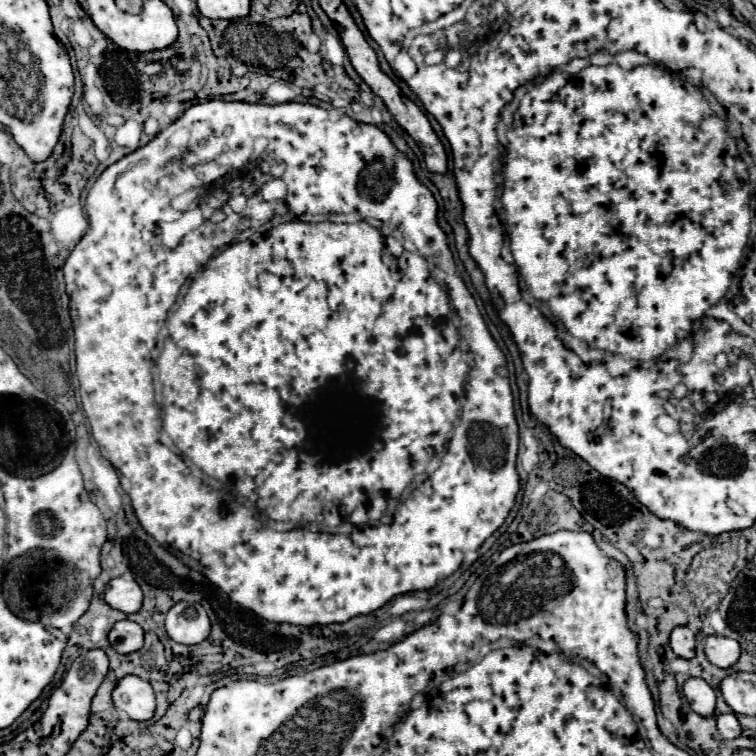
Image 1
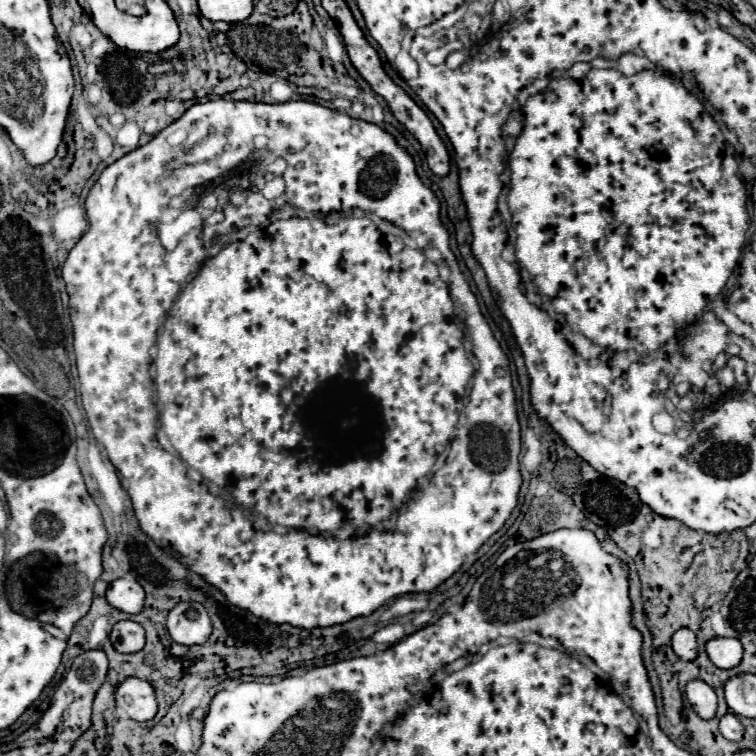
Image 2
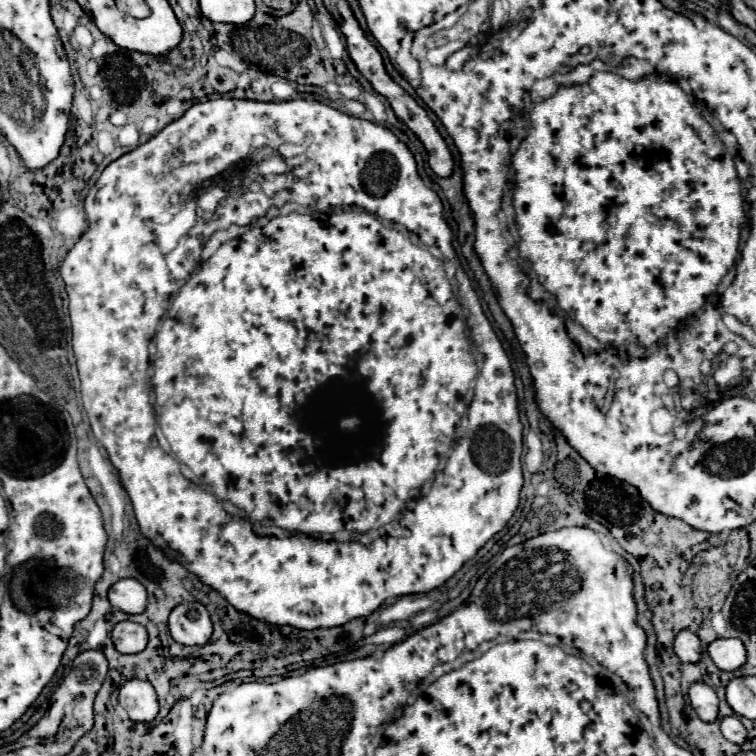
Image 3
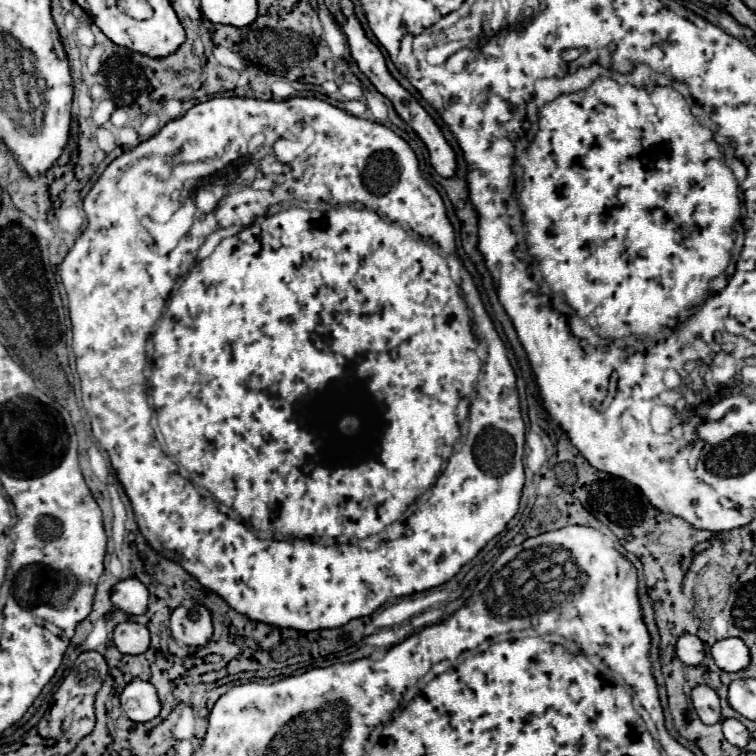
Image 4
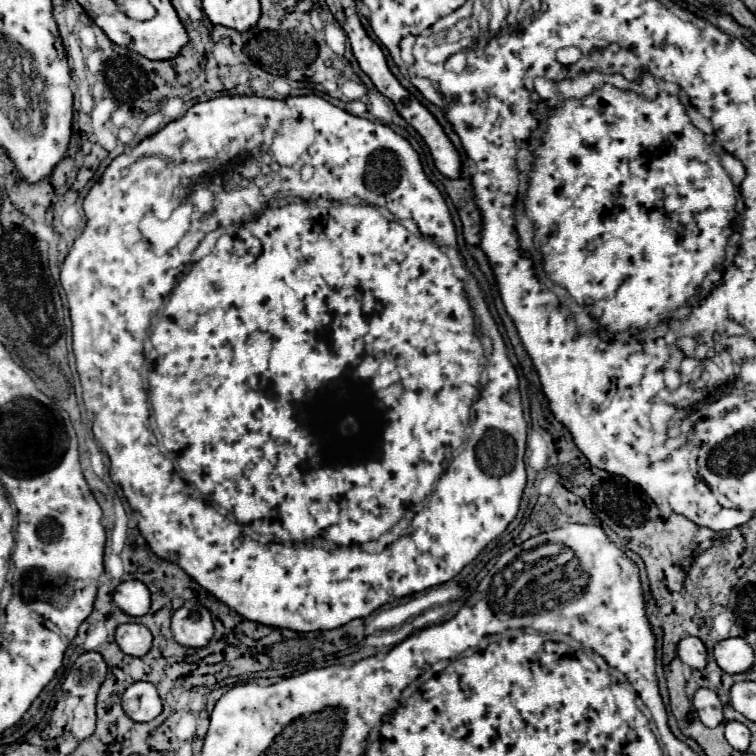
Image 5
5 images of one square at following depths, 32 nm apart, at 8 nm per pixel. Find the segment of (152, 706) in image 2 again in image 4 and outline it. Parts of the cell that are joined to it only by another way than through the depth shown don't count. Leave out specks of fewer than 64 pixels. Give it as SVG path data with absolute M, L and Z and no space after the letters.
M132 680L120 694L120 704L126 716L134 722L148 722L160 714L160 700L156 688L144 680Z

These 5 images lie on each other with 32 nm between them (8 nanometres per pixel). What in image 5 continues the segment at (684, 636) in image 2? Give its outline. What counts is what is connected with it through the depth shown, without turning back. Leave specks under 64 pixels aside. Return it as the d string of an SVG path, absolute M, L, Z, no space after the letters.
M686 636L678 644L678 656L684 664L688 664L692 670L702 670L708 664L708 652L702 640L694 636Z

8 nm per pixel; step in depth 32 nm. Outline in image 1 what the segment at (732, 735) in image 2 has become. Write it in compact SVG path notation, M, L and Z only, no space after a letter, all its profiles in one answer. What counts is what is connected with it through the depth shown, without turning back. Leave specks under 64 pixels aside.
M732 712L718 716L718 730L720 730L720 734L722 734L726 740L738 738L738 736L742 734L742 726L740 726L738 718L736 718Z

